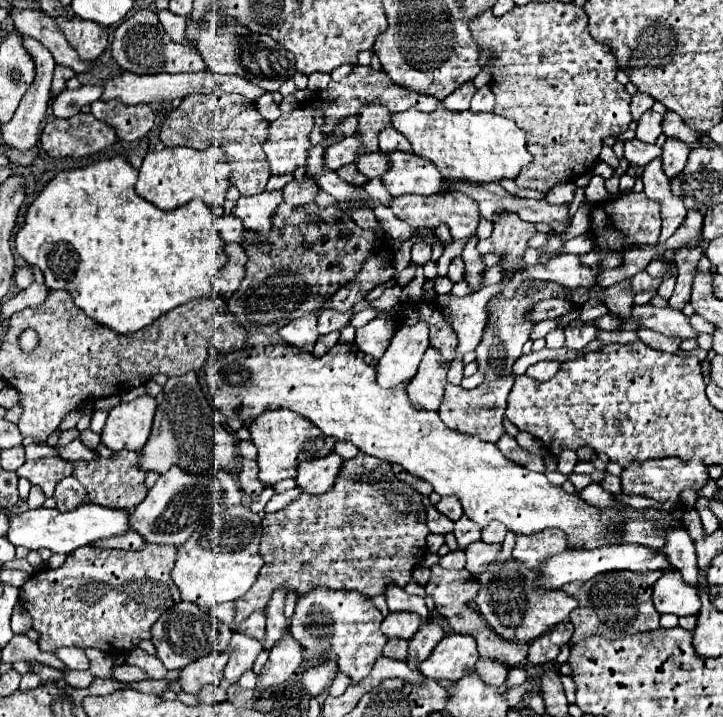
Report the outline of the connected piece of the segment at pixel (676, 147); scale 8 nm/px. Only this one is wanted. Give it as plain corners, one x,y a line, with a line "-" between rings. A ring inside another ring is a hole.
668,138
662,150
664,150
664,154
662,154
664,174
672,180
672,176
676,176
676,174
680,174
684,170
690,146
680,142
680,140
676,140
676,138

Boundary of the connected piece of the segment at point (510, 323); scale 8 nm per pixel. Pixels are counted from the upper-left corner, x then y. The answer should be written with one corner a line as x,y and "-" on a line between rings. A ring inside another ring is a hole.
526,280
520,290
516,292
516,296
512,300
504,300
500,294
494,296
488,302
488,320
486,332
482,336
480,346
476,348
476,362
478,362
478,372
484,374
484,380
498,380
504,378
512,372
512,364
520,358
522,354
522,346
526,344
526,340
530,338
530,332
534,328
534,324
530,320
526,320
526,312
530,310
532,304
536,304
536,300
544,300
544,298
554,298
558,296
562,290
562,286
554,284
554,282
540,282
540,288
532,294
532,296
524,296
528,284
532,280

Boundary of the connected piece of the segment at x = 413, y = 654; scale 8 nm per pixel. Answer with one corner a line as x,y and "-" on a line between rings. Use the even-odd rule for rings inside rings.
436,620
424,622
424,624
420,626
420,630
416,632
416,636
410,640
406,664
408,664
412,670
418,670
418,664
424,662
424,660
430,656
430,652
432,652
434,646
442,640
442,636
444,636
444,630
442,630
442,626
440,626

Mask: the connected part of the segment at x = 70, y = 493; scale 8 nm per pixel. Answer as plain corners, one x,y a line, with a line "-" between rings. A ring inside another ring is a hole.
130,450
118,452
116,458
98,456
92,462
82,462
82,460
74,462
72,476
64,478
54,490
54,500
58,504
58,510
66,512
66,510
78,508
80,504
100,504
106,508
130,512
132,508
136,508
136,504
140,504
140,500
148,492
148,488
144,486
146,472
138,468
138,462
140,462
140,454

